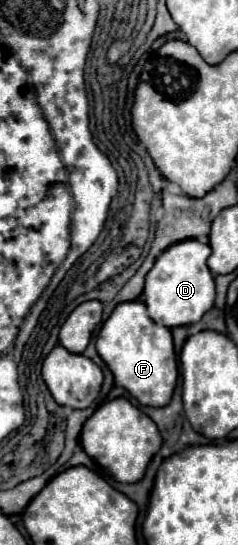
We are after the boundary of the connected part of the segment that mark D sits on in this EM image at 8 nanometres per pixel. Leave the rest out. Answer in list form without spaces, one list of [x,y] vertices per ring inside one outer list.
[[[183,240],[169,246],[155,262],[155,266],[145,276],[143,302],[155,324],[177,328],[197,324],[205,312],[213,308],[215,300],[215,282],[213,274],[207,268],[207,258],[211,248],[199,240]]]

